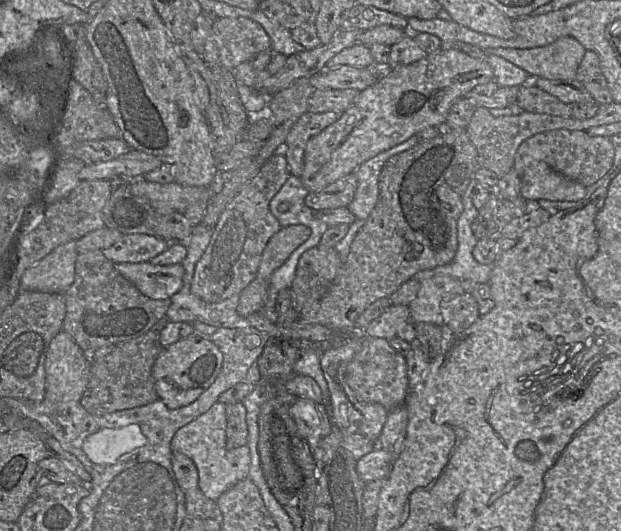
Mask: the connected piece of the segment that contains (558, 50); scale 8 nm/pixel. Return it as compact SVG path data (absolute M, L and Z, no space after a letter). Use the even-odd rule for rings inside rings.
M566 36L559 38L552 44L529 49L515 48L480 48L467 43L455 43L449 45L469 56L485 61L487 55L496 55L502 57L516 66L524 69L533 78L544 78L549 80L572 80L575 79L578 67L587 51L587 49L574 37Z

